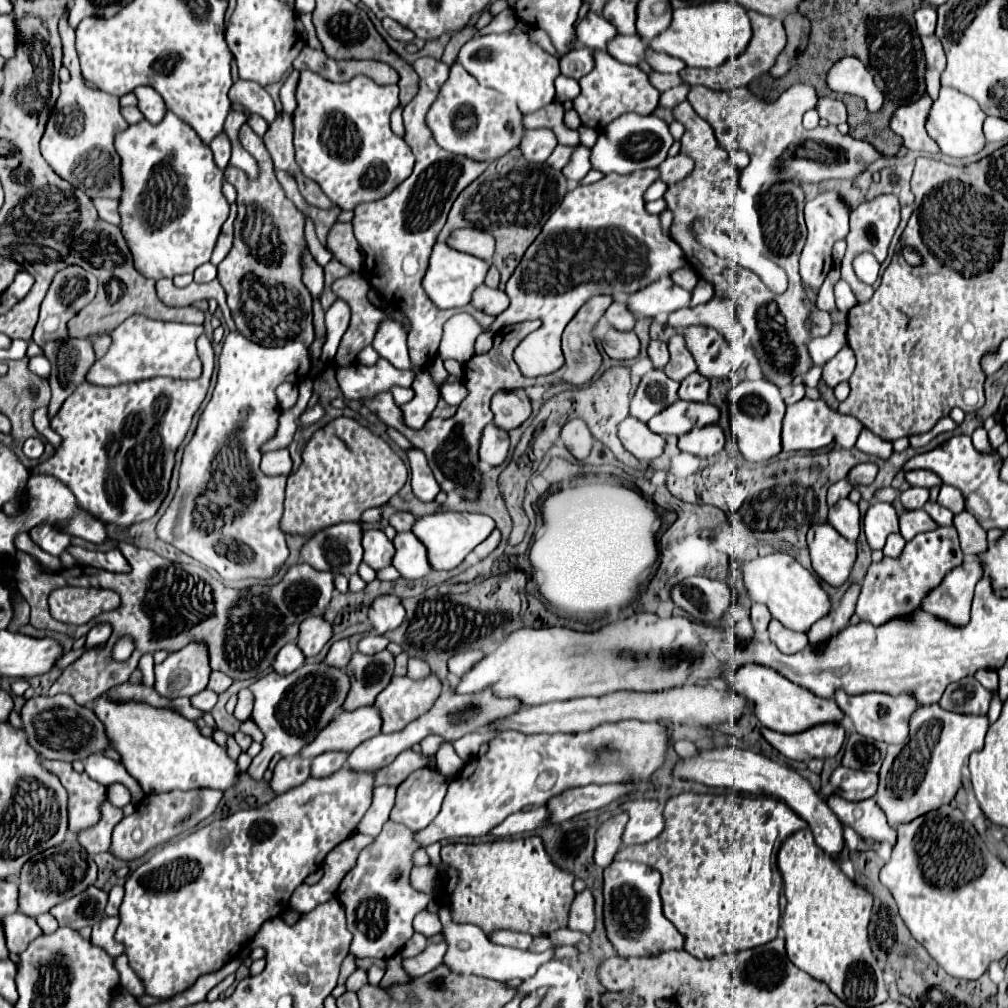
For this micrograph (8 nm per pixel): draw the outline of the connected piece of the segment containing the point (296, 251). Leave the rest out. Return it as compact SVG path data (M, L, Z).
M247 123L239 129L239 143L245 151L249 151L257 163L259 163L259 179L249 181L247 175L237 167L225 169L225 181L229 181L237 189L237 207L239 215L235 219L235 241L229 251L229 255L219 265L219 281L227 293L227 305L231 309L231 315L235 319L237 329L247 335L247 339L259 343L259 345L285 345L289 341L307 341L307 345L313 343L315 331L313 331L313 313L311 313L311 297L307 293L307 287L303 285L303 265L301 257L307 249L305 239L305 215L285 197L279 181L273 173L273 159L267 153L267 147L263 143L263 137L259 137Z

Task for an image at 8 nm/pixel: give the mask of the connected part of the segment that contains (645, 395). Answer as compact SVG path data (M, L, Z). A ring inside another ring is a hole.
M653 369L635 391L635 397L631 401L631 415L641 423L647 423L651 417L671 407L679 399L677 389L677 381L671 381L663 371Z

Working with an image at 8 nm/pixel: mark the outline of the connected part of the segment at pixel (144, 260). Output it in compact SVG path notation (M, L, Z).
M169 109L161 123L153 125L141 121L119 133L119 137L115 137L115 149L121 155L123 177L123 197L119 203L121 229L131 245L135 267L139 267L139 273L155 281L193 273L199 265L211 259L221 225L229 217L229 203L221 193L223 171L217 169L213 153L203 145L199 135L195 135L195 129Z

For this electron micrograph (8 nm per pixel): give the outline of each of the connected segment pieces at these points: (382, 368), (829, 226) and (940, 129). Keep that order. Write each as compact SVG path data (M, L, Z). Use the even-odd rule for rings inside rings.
M377 361L373 367L351 365L337 371L337 381L347 399L375 399L381 393L389 393L393 385L411 387L411 373L395 369L389 361Z
M823 193L815 199L805 203L805 221L807 221L807 243L801 253L801 279L807 287L813 289L815 295L819 295L819 289L833 265L833 245L839 239L845 239L849 233L849 209L843 205L843 201L837 197L837 193Z
M941 87L939 99L933 103L933 109L929 113L927 119L927 131L929 135L937 141L937 145L941 147L941 151L949 157L955 159L963 159L963 157L971 157L977 155L983 147L985 147L985 135L983 135L983 123L985 123L985 113L979 107L979 103L955 89L947 89Z

